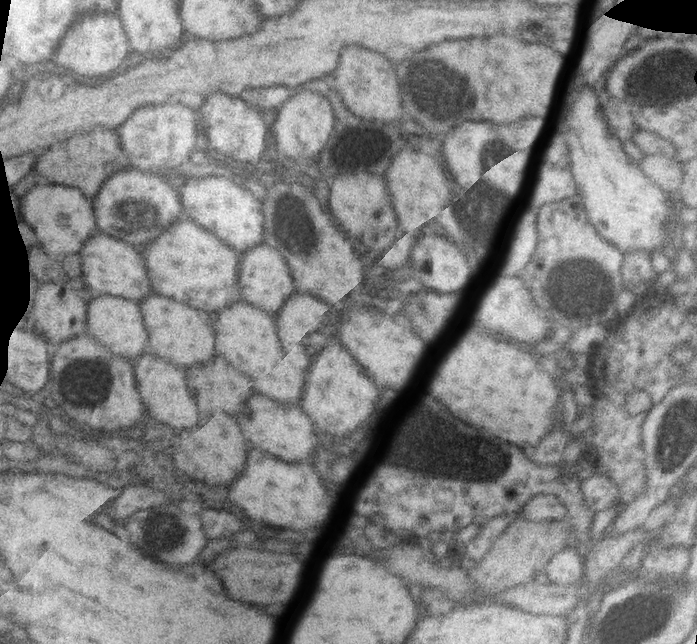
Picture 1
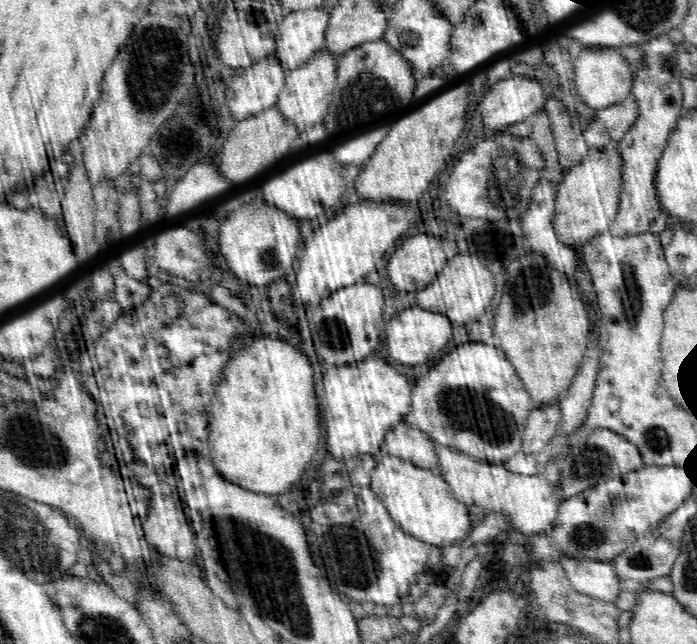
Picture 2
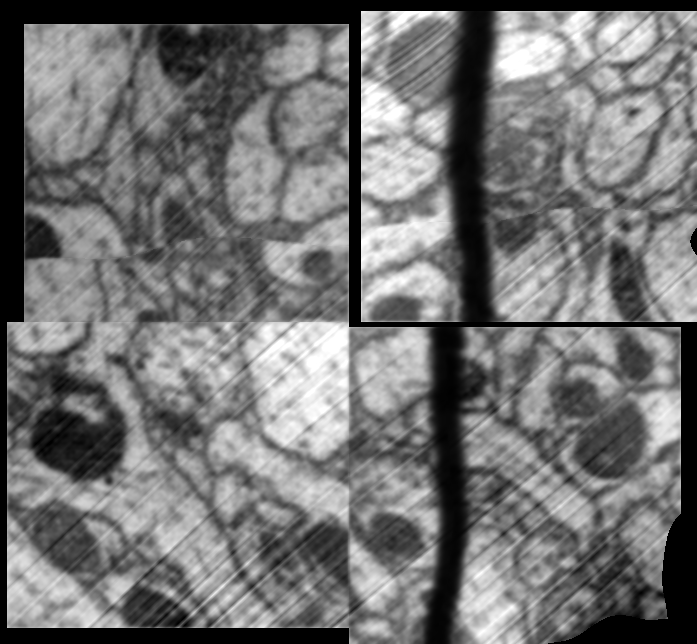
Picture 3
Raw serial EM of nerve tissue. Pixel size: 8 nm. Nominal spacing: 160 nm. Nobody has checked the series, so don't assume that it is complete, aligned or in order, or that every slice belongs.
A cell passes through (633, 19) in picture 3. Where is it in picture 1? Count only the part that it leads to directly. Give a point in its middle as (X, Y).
(215, 9)

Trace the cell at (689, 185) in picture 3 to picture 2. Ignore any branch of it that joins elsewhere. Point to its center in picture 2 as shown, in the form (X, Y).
(683, 254)

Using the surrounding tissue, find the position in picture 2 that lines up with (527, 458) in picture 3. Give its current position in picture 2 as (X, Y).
(544, 509)

